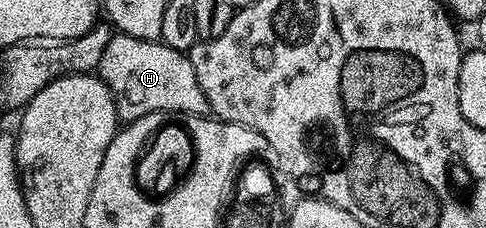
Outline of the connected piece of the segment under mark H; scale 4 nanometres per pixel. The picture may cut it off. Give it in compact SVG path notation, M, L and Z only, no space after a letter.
M114 33L111 41L107 41L107 49L103 49L99 77L113 94L118 120L126 124L135 122L139 117L147 117L147 113L160 111L210 114L209 102L207 97L203 97L203 89L199 89L188 54L171 49L158 40Z

